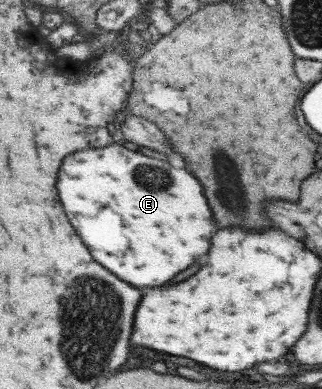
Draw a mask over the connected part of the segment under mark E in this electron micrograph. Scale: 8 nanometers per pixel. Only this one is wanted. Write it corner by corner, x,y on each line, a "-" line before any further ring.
115,142
101,150
83,150
73,154
73,158
65,158
57,188
65,212
73,226
77,226
81,238
85,238
89,250
93,250
93,256
113,274
137,288
153,288
173,280
211,250
217,222
209,200
205,198
203,184
193,176
193,170
185,170
185,166
171,166
169,162
143,156
125,148
121,142

